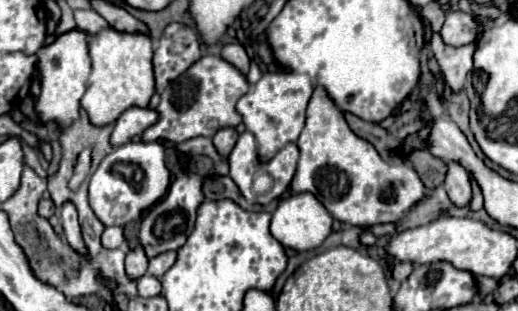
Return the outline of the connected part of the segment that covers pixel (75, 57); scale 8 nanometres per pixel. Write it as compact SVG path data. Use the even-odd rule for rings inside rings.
M70 30L60 34L58 40L50 46L44 46L38 52L38 68L40 68L40 82L42 92L36 102L36 112L44 124L58 124L68 126L74 122L80 112L80 98L86 90L86 80L92 70L92 62L88 58L88 36L80 30Z

